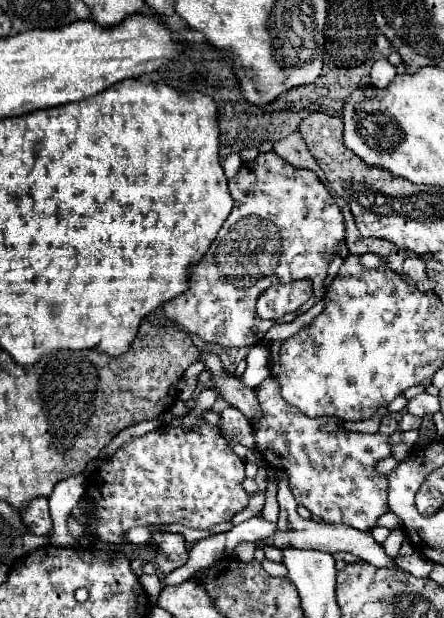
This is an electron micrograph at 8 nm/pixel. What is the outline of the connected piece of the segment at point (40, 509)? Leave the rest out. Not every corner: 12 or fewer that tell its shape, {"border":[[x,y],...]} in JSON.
{"border":[[36,497],[22,511],[22,521],[34,535],[48,535],[52,519],[48,501]]}

